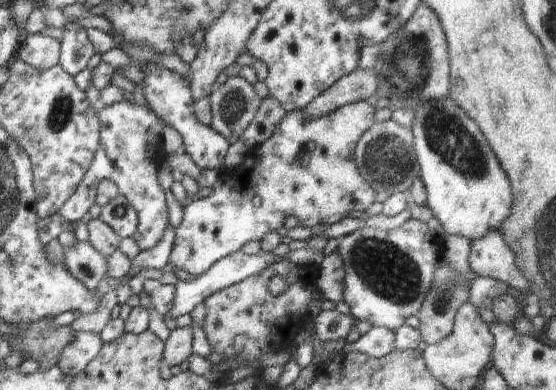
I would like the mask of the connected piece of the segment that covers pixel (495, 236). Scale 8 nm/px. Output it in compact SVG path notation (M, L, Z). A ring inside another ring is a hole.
M491 230L484 237L470 241L470 269L474 276L491 277L515 286L517 290L527 294L530 299L536 297L530 282L517 268L514 251L507 244L500 231Z

